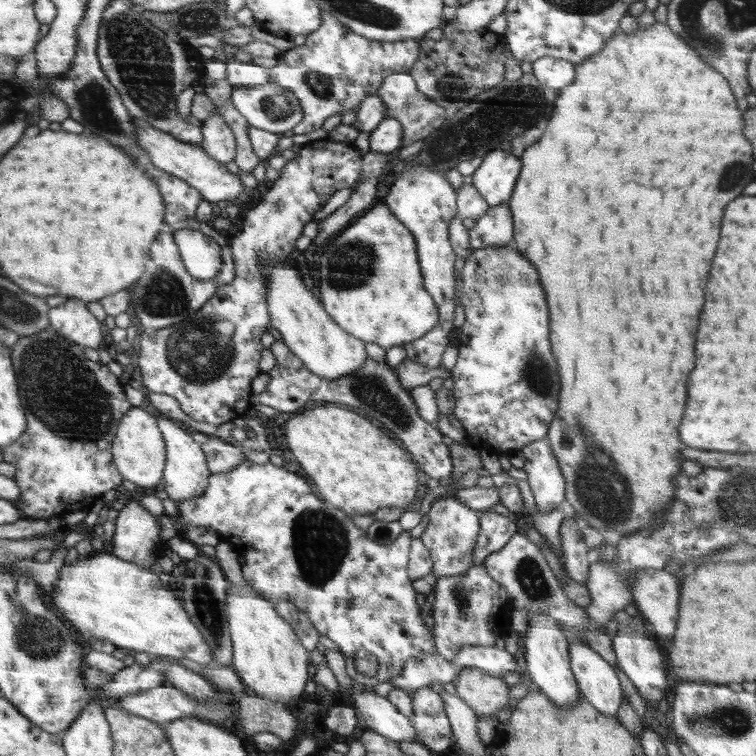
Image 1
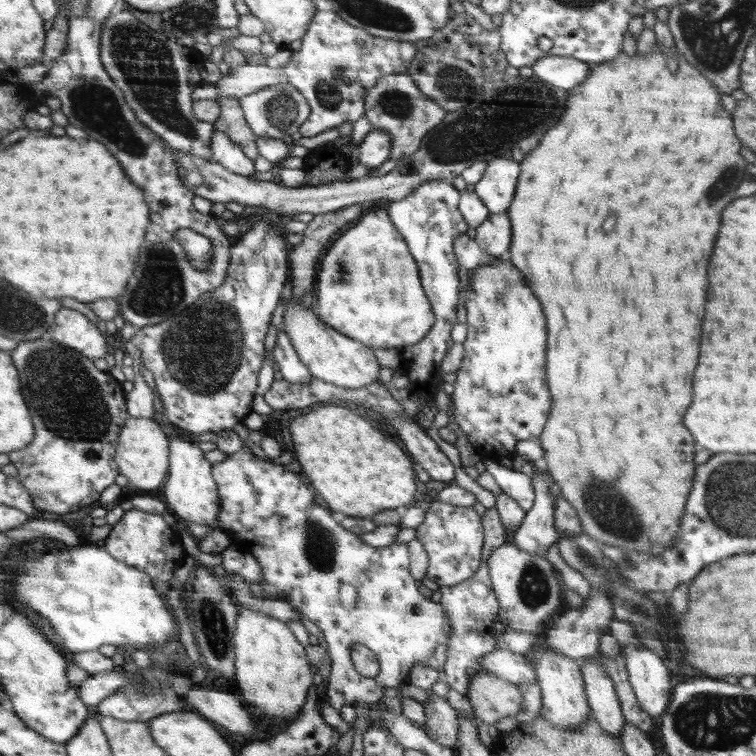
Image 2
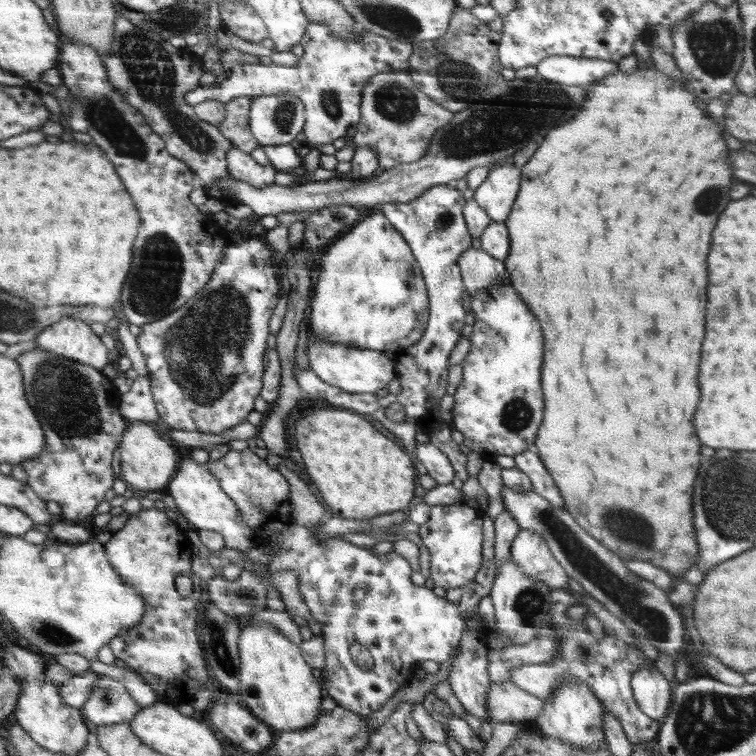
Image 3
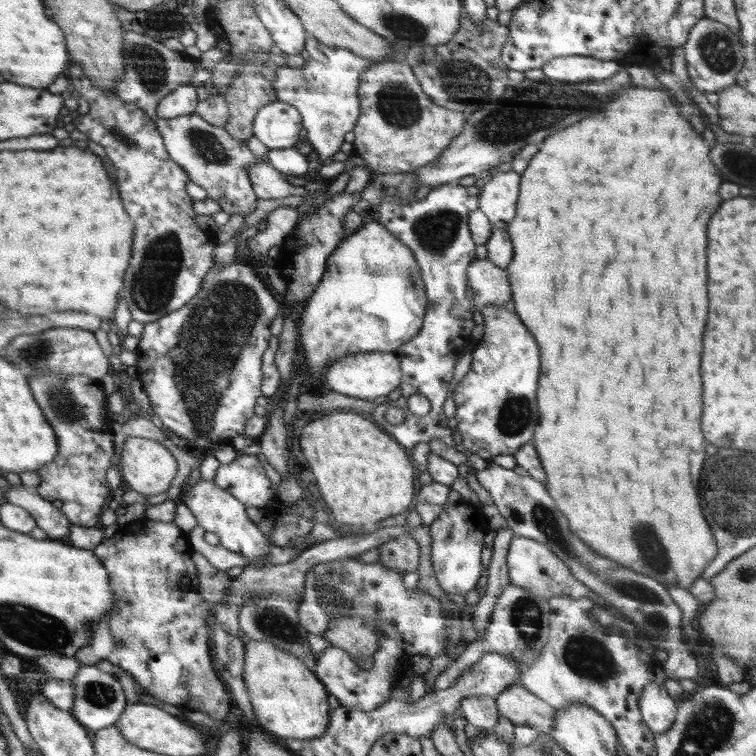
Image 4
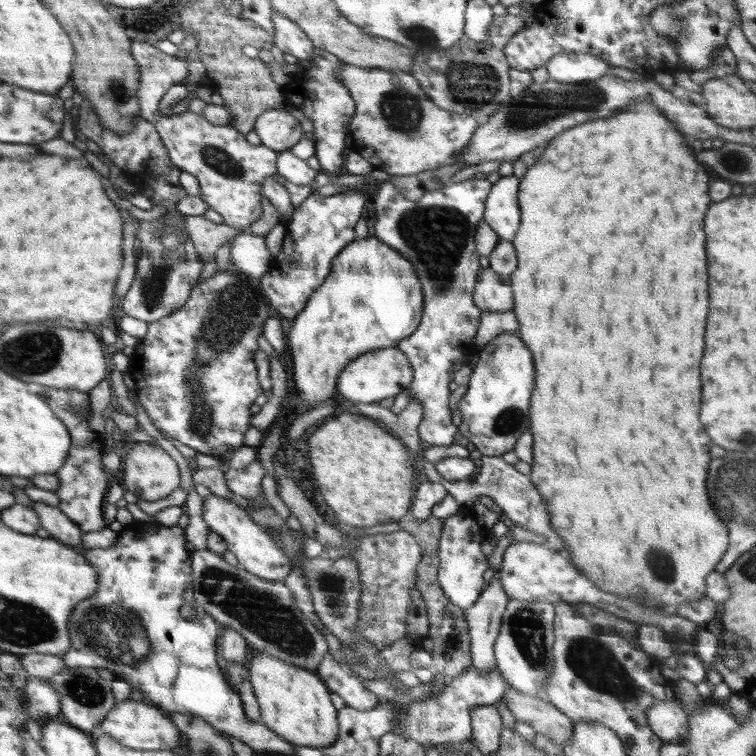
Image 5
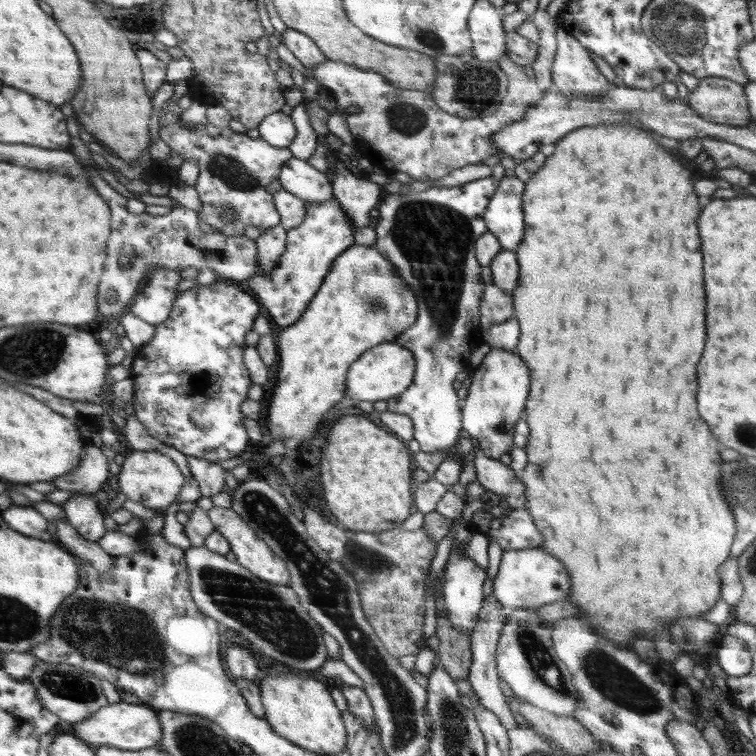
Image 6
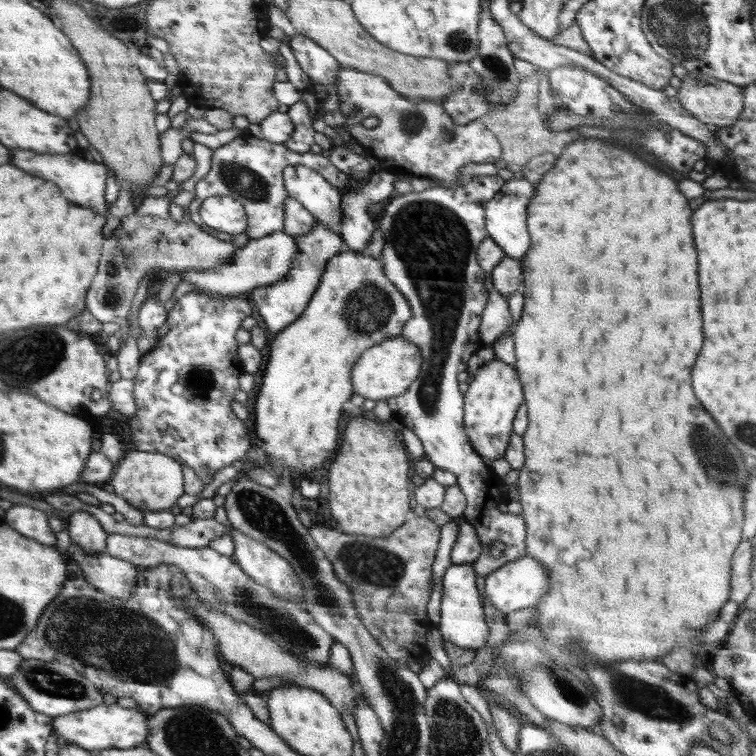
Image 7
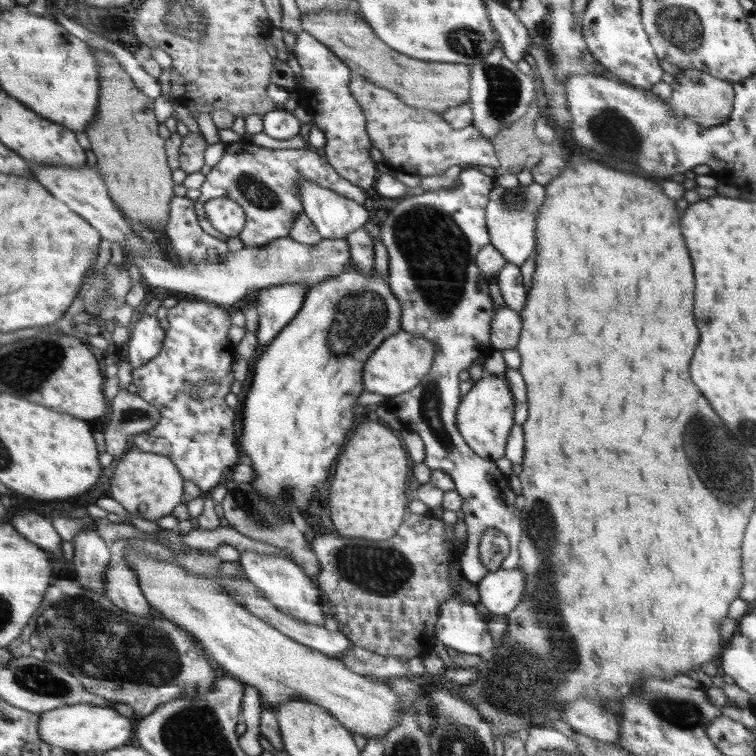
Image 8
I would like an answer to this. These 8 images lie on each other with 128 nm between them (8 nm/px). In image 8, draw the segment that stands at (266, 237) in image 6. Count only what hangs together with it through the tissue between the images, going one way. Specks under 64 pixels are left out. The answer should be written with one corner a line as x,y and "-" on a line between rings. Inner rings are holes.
36,162
36,180
44,182
56,198
64,200
76,214
82,215
99,232
104,241
118,242
123,248
125,260
138,266
140,274
149,288
167,288
177,291
180,296
195,297
213,302
220,306
239,307
246,297
260,289
267,289
284,283
309,284
314,286
327,280
330,276
340,276
352,261
351,247
346,239
323,239
317,245
306,245
290,237
269,242
260,248
246,248
229,251
220,264
208,261
200,264
180,263
164,259
162,248
158,244
146,244
134,232
127,219
111,198
107,183
93,166
54,166

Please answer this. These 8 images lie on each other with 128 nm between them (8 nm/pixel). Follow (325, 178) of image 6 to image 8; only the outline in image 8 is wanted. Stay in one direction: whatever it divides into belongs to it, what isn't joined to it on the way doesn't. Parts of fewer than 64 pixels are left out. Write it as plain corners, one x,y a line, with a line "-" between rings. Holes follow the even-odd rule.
301,178
297,185
301,192
304,213
315,223
323,239
346,239
352,231
365,226
368,220
368,211
363,205
336,194
331,188
322,188
319,184
307,180
307,178

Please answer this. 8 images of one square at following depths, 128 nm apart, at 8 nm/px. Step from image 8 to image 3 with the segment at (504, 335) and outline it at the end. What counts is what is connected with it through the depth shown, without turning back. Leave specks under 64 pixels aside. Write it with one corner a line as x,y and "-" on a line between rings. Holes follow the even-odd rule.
471,246
461,254
459,266
463,270
465,286
468,289
470,299
472,294
485,288
493,288
499,284
511,284
508,278
506,263
494,258
487,251

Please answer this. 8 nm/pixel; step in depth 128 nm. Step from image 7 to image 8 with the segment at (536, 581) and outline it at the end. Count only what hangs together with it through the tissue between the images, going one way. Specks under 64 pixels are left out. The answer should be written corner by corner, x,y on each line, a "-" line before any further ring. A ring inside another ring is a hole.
520,568
499,569
477,583
479,600
493,614
508,614
522,600
526,577

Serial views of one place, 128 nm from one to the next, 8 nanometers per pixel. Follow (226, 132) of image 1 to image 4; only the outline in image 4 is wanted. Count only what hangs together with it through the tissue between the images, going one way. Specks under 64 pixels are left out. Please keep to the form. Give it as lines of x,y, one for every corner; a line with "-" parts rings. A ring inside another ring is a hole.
255,162
247,166
249,179
253,184
256,196
270,200
270,198
286,198
286,196
308,195
303,186
294,186
286,181
285,175
278,172
269,162

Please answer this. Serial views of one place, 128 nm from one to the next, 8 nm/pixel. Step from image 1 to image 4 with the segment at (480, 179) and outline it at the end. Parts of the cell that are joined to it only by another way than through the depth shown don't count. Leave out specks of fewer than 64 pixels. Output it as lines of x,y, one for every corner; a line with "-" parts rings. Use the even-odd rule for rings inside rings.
496,172
481,187
479,209
490,219
493,228
506,231
516,217
522,175
517,172

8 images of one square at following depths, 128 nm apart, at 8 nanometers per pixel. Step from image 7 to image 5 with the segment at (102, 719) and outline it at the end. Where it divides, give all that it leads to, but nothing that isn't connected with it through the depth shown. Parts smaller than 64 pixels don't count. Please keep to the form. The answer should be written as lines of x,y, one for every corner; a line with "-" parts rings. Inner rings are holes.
128,699
118,702
112,707
112,712
108,712
106,720
97,726
94,733
95,736
107,734
123,743
124,746
136,750
174,750
180,752
179,749
183,745
183,738
179,735
178,726
172,722
170,715
145,699
142,701

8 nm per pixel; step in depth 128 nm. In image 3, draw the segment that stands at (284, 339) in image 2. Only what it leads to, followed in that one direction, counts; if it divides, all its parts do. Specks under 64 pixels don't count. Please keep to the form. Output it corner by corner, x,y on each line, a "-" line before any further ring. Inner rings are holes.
454,185
432,186
422,193
414,201
405,203
387,203
383,206
382,214
391,221
396,231
400,232
407,242
412,242
411,250
416,250
416,260
419,266
424,266
423,278
428,278
428,295
430,295
430,320
427,322
428,334
424,335
424,342
415,342
414,345
397,349
396,357
397,380
401,384
398,394
388,394
378,398
370,392
346,392
337,386
329,385
320,380
312,369
298,369
294,362
293,375
296,377
299,387
307,393
311,399
324,398
326,402
334,406
346,406
346,410
355,410
357,413
370,414
372,418
378,418
378,422
388,428
396,438
408,442
410,446
418,444
415,435
420,430
426,434
434,432
444,421
440,418
441,399
447,398
446,386
448,384
448,356
456,342
460,340
460,332
464,328
464,306
462,306
462,278
460,278
459,262
461,254
467,252
472,246
466,218
463,214
465,206
463,192
-
390,404
402,404
406,419
394,422
384,415

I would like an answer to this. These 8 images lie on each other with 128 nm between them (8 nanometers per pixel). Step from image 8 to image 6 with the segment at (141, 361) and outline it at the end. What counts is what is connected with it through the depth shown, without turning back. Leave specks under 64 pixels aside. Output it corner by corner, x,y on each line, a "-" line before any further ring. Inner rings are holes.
157,268
148,275
132,300
129,311
148,324
158,325
166,321
174,308
176,286
181,277
176,270

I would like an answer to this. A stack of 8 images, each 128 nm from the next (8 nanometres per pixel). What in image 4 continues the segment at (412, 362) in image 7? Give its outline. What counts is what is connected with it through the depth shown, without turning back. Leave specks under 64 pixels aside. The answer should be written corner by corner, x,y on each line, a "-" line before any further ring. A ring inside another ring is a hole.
358,352
339,358
327,366
325,386
332,391
361,399
373,400
377,396
387,396
401,385
403,371
398,356
394,352

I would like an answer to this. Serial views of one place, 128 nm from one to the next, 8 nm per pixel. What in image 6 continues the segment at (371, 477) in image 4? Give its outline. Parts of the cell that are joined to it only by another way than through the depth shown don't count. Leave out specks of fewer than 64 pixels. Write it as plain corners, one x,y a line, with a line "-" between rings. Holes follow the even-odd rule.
367,416
340,418
332,432
328,432
326,446
322,448
324,498
332,514
348,530
378,533
401,528
412,508
410,470
406,444

